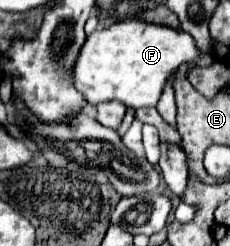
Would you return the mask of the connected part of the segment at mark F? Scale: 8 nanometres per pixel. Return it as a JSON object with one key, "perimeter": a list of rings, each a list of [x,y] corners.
{"perimeter":[[[126,19],[110,23],[108,27],[98,27],[84,43],[80,57],[74,65],[74,85],[84,93],[90,105],[100,101],[118,99],[126,107],[156,107],[164,85],[180,63],[190,63],[197,67],[211,65],[214,58],[202,53],[191,35],[182,29],[152,25],[138,19]]]}

